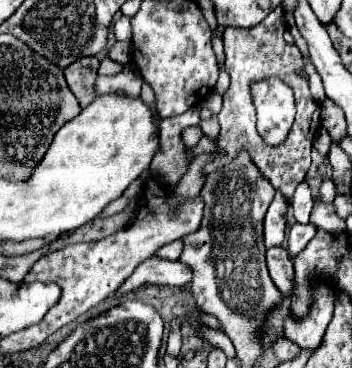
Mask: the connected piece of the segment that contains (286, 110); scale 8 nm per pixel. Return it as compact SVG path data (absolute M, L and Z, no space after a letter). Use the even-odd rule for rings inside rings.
M277 77L253 83L251 91L257 109L257 131L265 143L277 146L287 137L295 117L293 91Z

